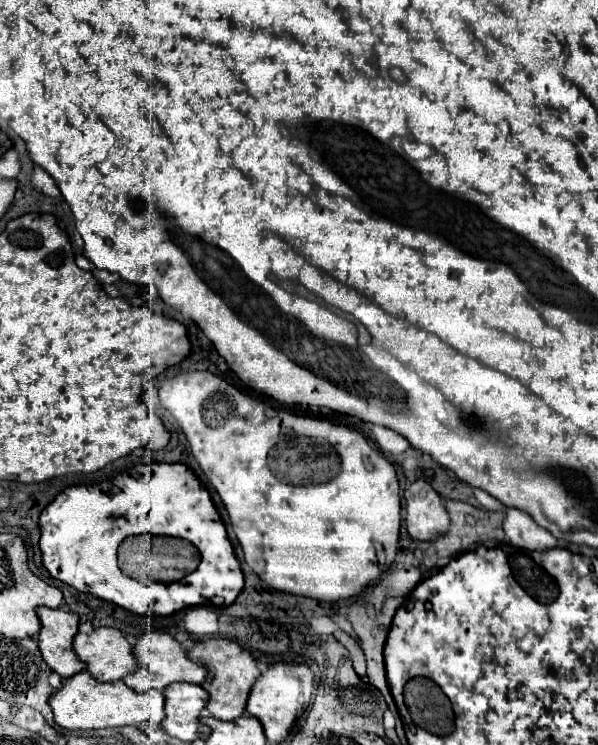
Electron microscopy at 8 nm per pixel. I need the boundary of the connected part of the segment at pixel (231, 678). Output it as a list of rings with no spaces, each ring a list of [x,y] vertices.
[[[212,638],[204,642],[196,642],[194,648],[188,652],[188,656],[194,662],[200,662],[208,670],[208,680],[204,682],[204,688],[210,694],[208,712],[224,722],[238,720],[244,714],[248,692],[252,690],[252,684],[260,678],[260,670],[256,660],[248,650],[244,650],[238,642],[224,640],[224,638]]]

